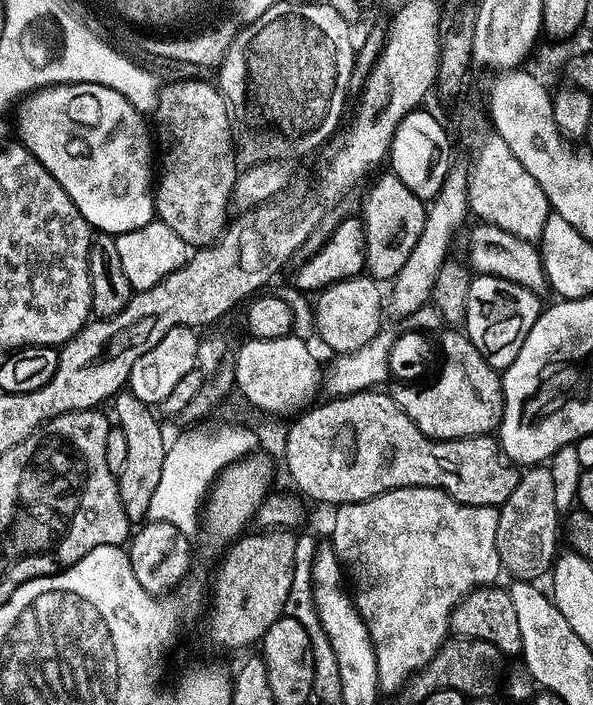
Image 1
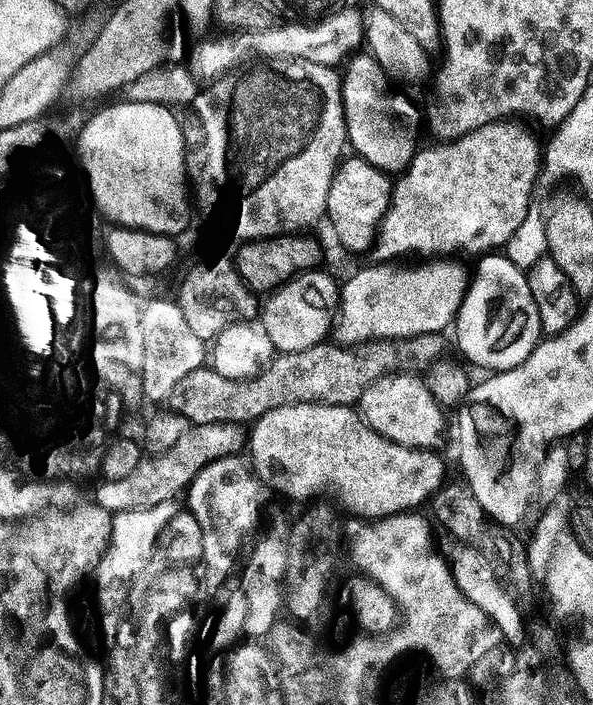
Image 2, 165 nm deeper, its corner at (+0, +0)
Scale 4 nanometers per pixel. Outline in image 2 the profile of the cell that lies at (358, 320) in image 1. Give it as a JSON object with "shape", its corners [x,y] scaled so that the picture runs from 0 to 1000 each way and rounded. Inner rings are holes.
{"shape":[[[546,383],[509,386],[474,404],[444,427],[442,458],[467,501],[503,502],[548,487],[562,470],[573,440],[575,404]]]}

